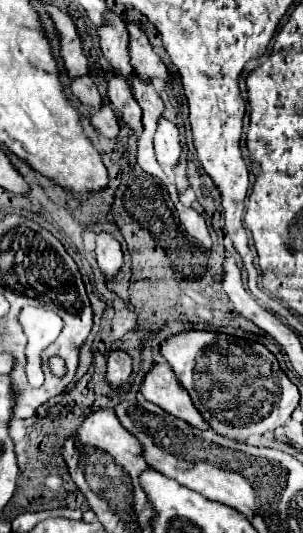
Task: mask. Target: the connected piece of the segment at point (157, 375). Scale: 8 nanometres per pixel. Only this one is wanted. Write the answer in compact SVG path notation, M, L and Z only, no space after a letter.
M155 363L151 371L145 373L145 379L139 391L147 401L159 405L167 413L181 417L195 427L207 427L207 423L203 421L199 411L193 407L187 391L181 387L177 375L173 373L169 365Z

